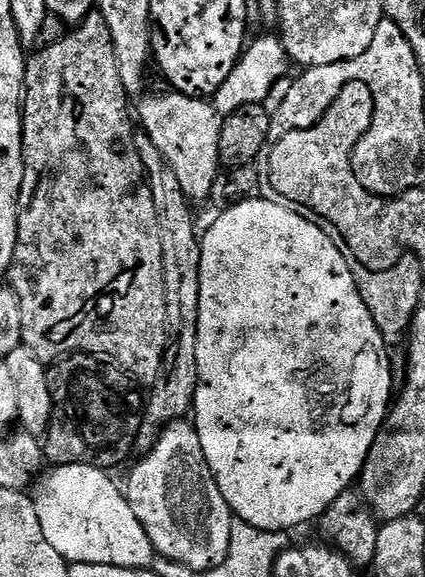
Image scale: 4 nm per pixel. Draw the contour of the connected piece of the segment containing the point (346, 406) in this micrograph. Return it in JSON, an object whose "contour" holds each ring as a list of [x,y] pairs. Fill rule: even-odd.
{"contour":[[[268,198],[243,201],[239,205],[228,207],[216,216],[218,219],[206,231],[204,228],[201,235],[199,341],[197,342],[199,377],[192,414],[197,415],[195,426],[199,433],[199,441],[203,441],[203,453],[207,457],[207,465],[219,485],[219,493],[223,493],[234,516],[242,519],[247,525],[255,525],[255,529],[289,533],[292,532],[292,527],[301,527],[312,519],[313,522],[320,520],[321,514],[344,491],[350,490],[358,482],[361,472],[365,469],[367,457],[371,453],[371,445],[383,430],[385,419],[389,416],[390,406],[395,399],[395,383],[393,387],[393,363],[389,360],[390,344],[383,341],[371,317],[357,288],[354,268],[346,252],[339,246],[338,240],[320,222],[306,217],[300,210],[284,202]]]}

